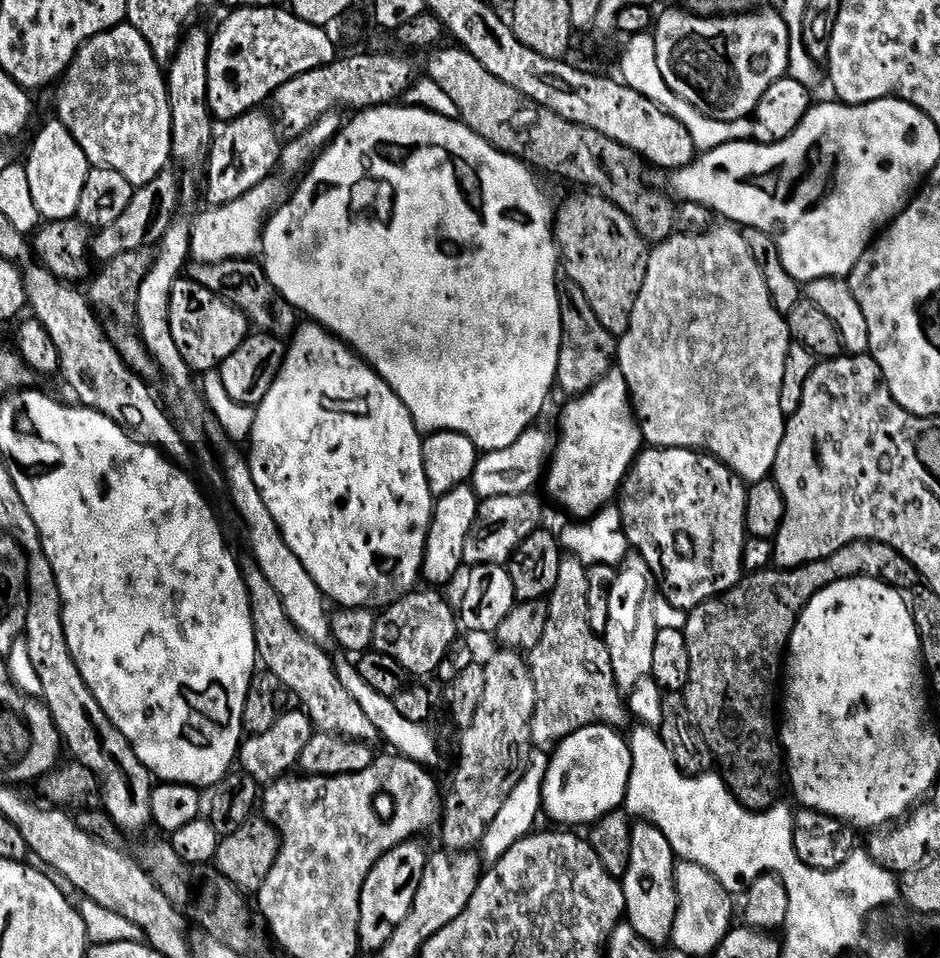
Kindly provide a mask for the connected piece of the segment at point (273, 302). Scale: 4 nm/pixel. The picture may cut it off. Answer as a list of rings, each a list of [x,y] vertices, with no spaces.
[[[255,259],[227,260],[218,263],[189,263],[186,269],[187,279],[195,284],[202,285],[212,292],[221,293],[224,299],[235,304],[237,308],[243,310],[249,319],[260,328],[261,331],[270,332],[281,338],[289,337],[296,330],[299,323],[299,315],[296,308],[290,306],[281,297],[280,292],[265,274],[263,265]]]

